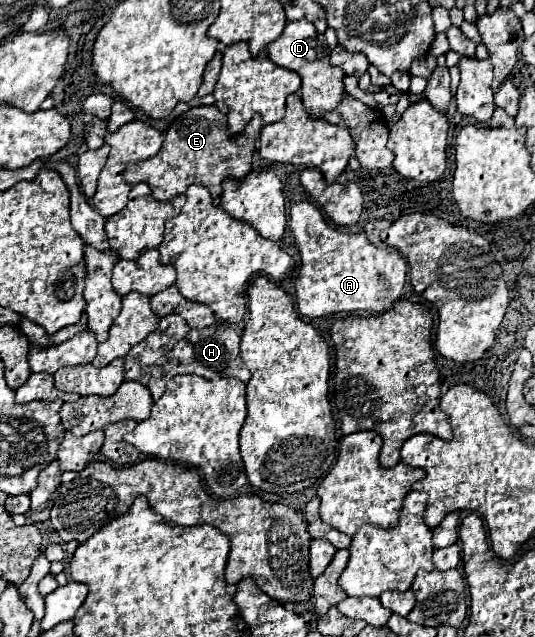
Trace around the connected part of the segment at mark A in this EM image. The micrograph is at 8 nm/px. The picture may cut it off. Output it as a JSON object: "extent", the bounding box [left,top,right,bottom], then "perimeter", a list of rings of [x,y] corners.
{"extent":[289,203,407,319],"perimeter":[[[295,203],[289,211],[289,227],[301,251],[301,271],[295,281],[301,315],[315,319],[353,311],[383,313],[399,301],[405,287],[407,263],[395,249],[371,245],[365,233],[343,235],[321,217],[319,207],[313,203]]]}

